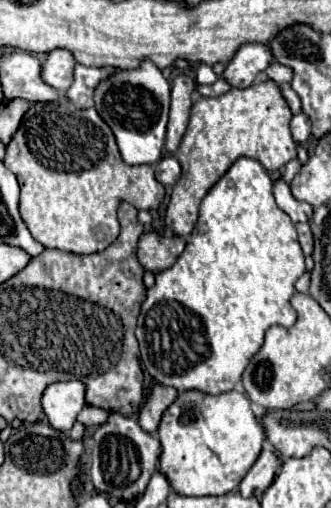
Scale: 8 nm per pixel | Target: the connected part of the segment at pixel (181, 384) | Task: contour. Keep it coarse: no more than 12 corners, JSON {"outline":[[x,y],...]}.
{"outline":[[270,175],[202,199],[136,327],[158,383],[232,391],[304,271]]}

